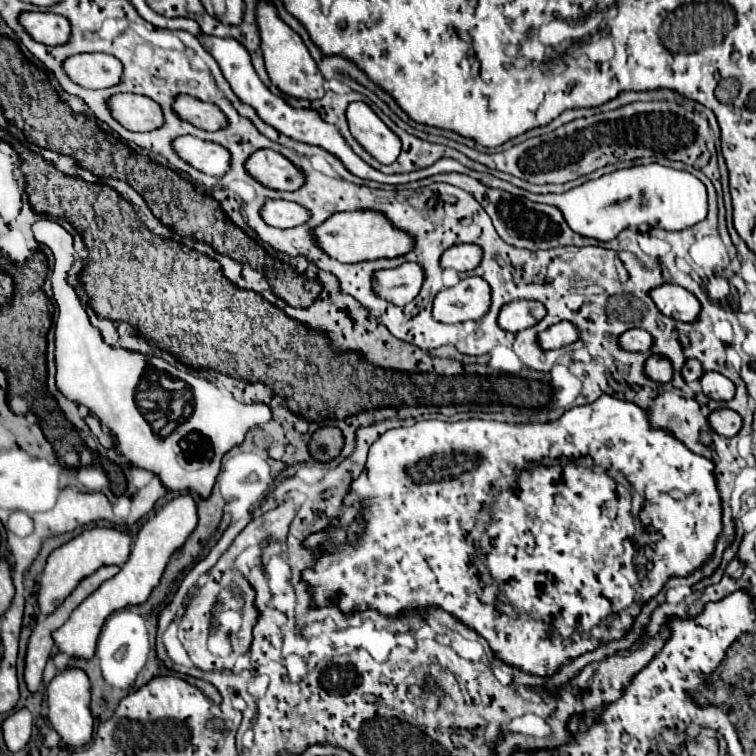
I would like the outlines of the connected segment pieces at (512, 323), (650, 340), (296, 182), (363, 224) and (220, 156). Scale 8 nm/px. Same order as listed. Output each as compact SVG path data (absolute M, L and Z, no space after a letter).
M516 300L516 302L506 304L500 310L498 324L508 332L520 332L538 324L544 316L546 316L546 308L542 306L542 302Z
M628 330L620 336L620 346L630 350L630 352L648 352L650 346L654 344L654 336L646 330Z
M256 150L248 162L246 170L264 186L274 190L298 190L304 186L306 176L302 168L294 166L286 156L274 150Z
M356 210L356 212L338 212L328 218L322 226L314 230L318 246L340 262L366 262L378 258L398 258L414 250L414 238L396 228L382 212L378 210Z
M182 136L174 140L174 150L182 160L186 160L196 170L210 174L210 176L222 176L226 170L230 170L230 152L224 146L218 146L216 142L206 142L194 136Z

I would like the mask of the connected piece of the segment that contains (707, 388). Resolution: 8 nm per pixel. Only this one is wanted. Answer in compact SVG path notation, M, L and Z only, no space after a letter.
M704 372L700 384L702 384L702 392L718 402L730 402L736 394L734 382L718 372Z

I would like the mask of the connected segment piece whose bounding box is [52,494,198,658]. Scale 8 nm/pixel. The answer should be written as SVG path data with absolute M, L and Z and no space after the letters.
M180 494L174 500L170 500L166 506L162 506L162 510L158 510L154 514L154 518L150 518L140 528L136 542L132 546L132 554L130 554L128 562L120 568L120 572L114 578L106 580L94 594L90 594L72 612L72 616L66 620L66 624L60 626L52 634L58 650L66 652L70 656L76 656L76 658L92 658L104 620L116 610L122 610L128 606L138 606L148 600L150 592L160 584L160 578L164 574L164 568L166 568L170 556L184 546L188 536L194 532L196 524L198 524L196 500L190 494Z

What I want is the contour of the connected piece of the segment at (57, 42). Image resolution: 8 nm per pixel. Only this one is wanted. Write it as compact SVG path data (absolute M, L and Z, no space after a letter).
M24 12L20 16L20 22L36 42L42 42L46 46L64 46L66 42L70 42L70 22L60 14Z

